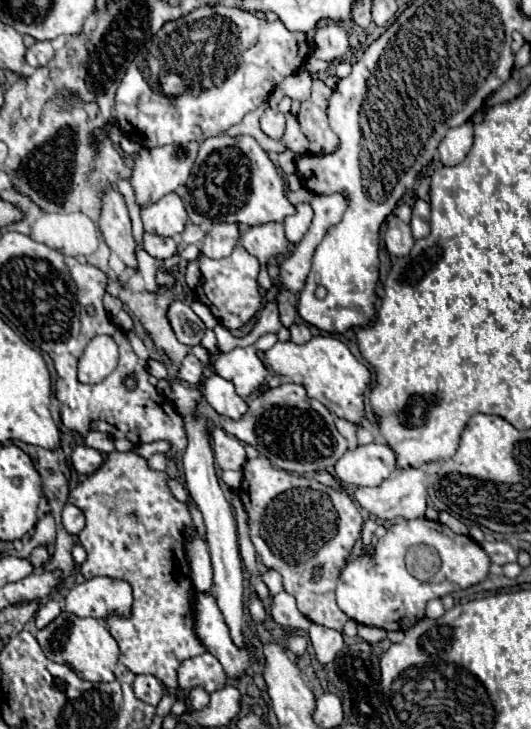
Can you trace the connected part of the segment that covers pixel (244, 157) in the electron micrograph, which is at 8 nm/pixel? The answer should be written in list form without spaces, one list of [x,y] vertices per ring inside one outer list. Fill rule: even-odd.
[[[216,136],[200,144],[198,158],[190,176],[188,218],[204,226],[204,222],[234,222],[234,224],[264,224],[282,222],[294,212],[294,206],[284,196],[284,180],[260,144],[252,136]],[[248,192],[248,198],[246,198]],[[252,202],[252,210],[250,210]]]

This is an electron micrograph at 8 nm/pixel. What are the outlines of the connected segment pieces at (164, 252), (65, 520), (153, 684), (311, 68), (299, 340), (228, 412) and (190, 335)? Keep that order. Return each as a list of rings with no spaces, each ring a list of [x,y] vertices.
[[[144,234],[144,248],[158,260],[168,260],[176,254],[176,242],[172,238],[160,238],[152,234]]]
[[[66,504],[62,510],[62,524],[68,534],[78,534],[84,528],[84,514],[74,504]]]
[[[136,676],[132,682],[132,688],[136,692],[136,698],[150,706],[158,706],[160,698],[164,696],[164,686],[154,676]]]
[[[310,56],[310,58],[302,64],[302,68],[308,70],[310,74],[324,72],[324,70],[328,70],[328,66],[330,66],[330,62],[326,62],[326,60],[318,60],[318,58],[314,58],[314,56]]]
[[[292,324],[290,332],[292,332],[292,340],[296,344],[304,344],[304,342],[308,342],[312,338],[312,332],[310,332],[310,328],[306,324]]]
[[[216,374],[206,380],[204,398],[218,414],[228,416],[232,420],[240,420],[248,412],[246,400],[234,392],[232,384],[228,384],[224,378]]]
[[[176,302],[168,310],[168,318],[172,324],[172,330],[176,332],[176,338],[186,344],[186,346],[196,346],[200,344],[206,326],[204,322],[192,312],[192,308],[184,302]]]

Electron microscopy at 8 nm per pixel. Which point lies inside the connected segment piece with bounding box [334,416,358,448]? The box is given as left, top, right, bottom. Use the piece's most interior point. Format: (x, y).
(346, 428)

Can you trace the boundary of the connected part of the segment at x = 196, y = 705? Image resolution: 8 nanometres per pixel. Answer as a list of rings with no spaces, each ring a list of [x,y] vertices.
[[[194,688],[190,690],[188,694],[188,708],[190,710],[202,710],[206,704],[208,704],[208,694],[202,690],[202,688]]]

